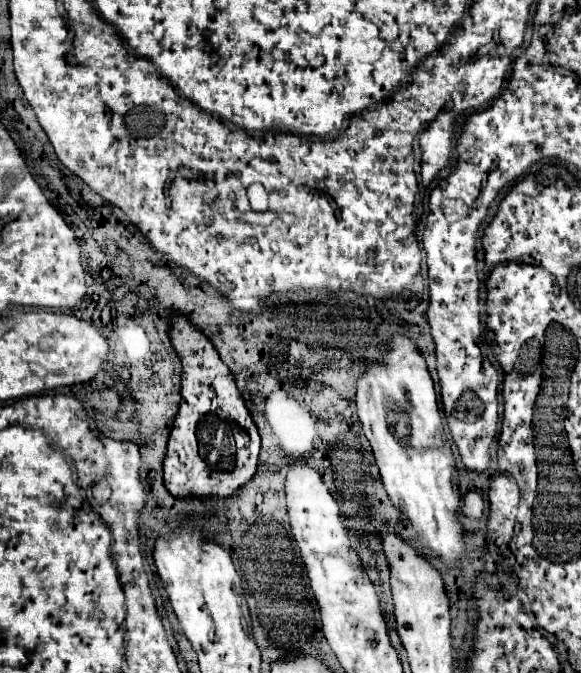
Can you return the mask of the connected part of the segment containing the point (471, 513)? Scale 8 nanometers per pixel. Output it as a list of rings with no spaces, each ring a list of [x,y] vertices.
[[[474,490],[468,492],[463,498],[460,512],[470,520],[480,519],[484,512],[484,500],[482,500],[480,492],[474,492]]]

